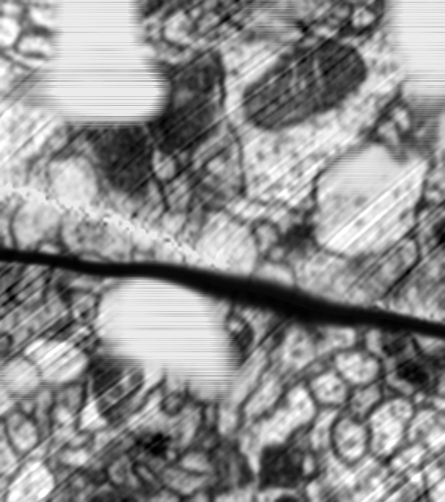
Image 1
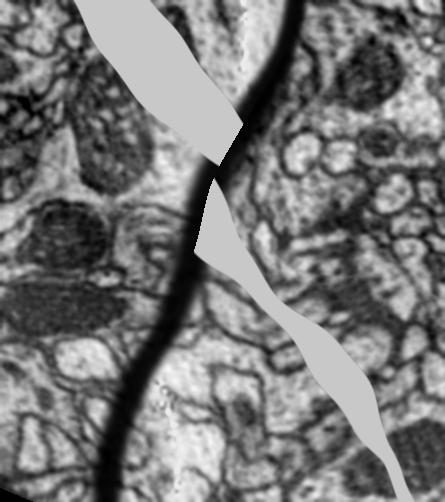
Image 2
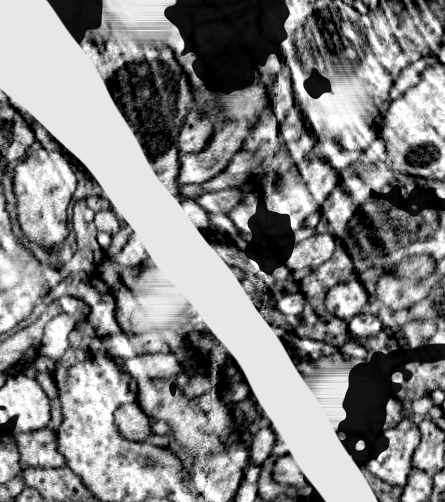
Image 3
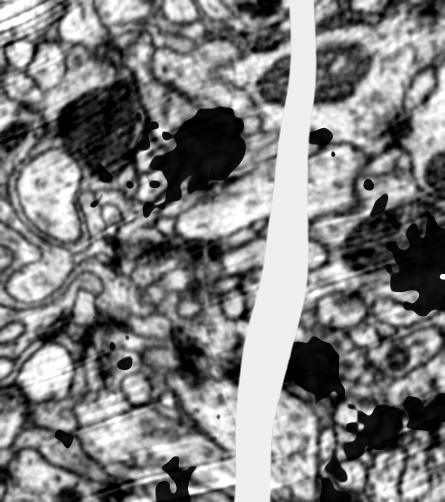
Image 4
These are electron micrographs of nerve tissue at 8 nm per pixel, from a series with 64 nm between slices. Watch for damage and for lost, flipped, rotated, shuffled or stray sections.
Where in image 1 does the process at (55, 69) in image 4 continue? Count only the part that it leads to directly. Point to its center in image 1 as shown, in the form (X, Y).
(35, 43)

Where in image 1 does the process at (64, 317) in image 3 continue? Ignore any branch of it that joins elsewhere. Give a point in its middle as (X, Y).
(93, 283)

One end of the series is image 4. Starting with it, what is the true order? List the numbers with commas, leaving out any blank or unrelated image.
4, 3, 2, 1

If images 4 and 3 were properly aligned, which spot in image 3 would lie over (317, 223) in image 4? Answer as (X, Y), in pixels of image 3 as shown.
(322, 217)

